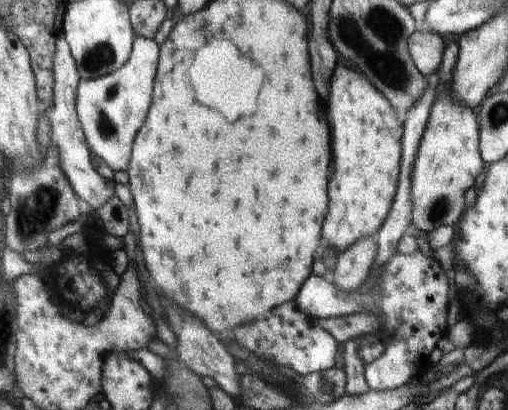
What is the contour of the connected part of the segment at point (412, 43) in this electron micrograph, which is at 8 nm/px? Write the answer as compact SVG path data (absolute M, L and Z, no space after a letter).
M429 30L409 38L409 53L421 75L429 77L437 73L444 61L445 46L446 39Z

